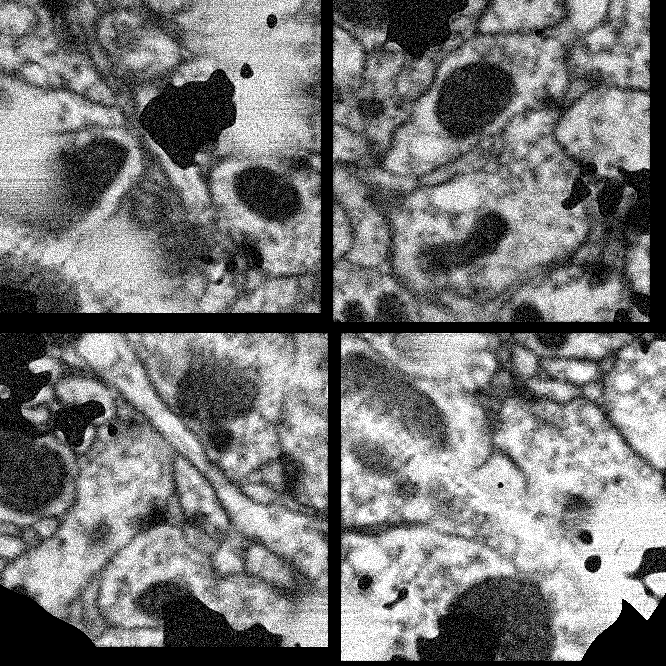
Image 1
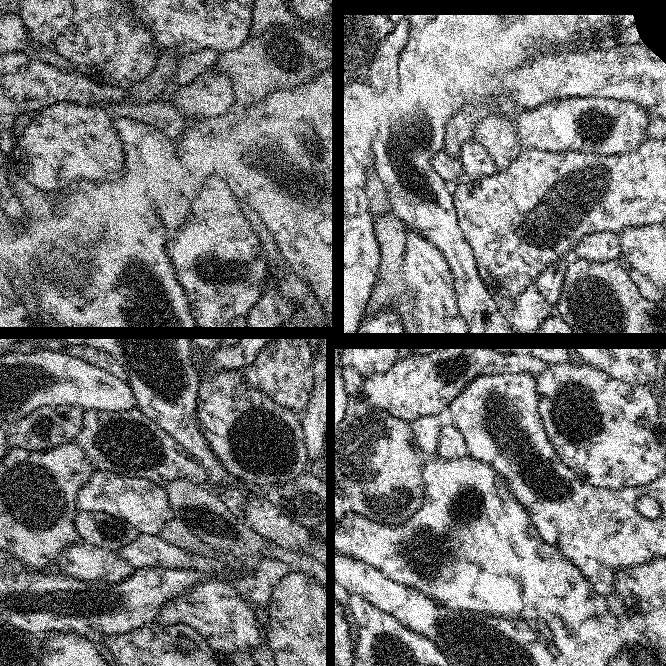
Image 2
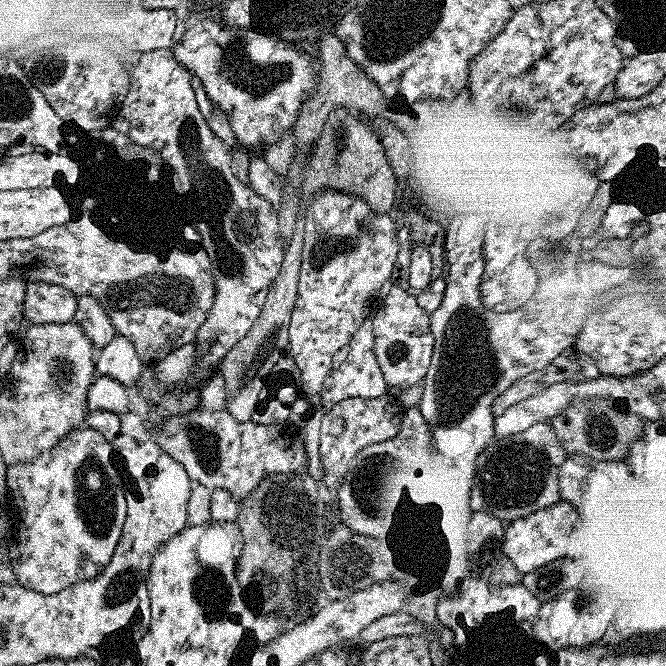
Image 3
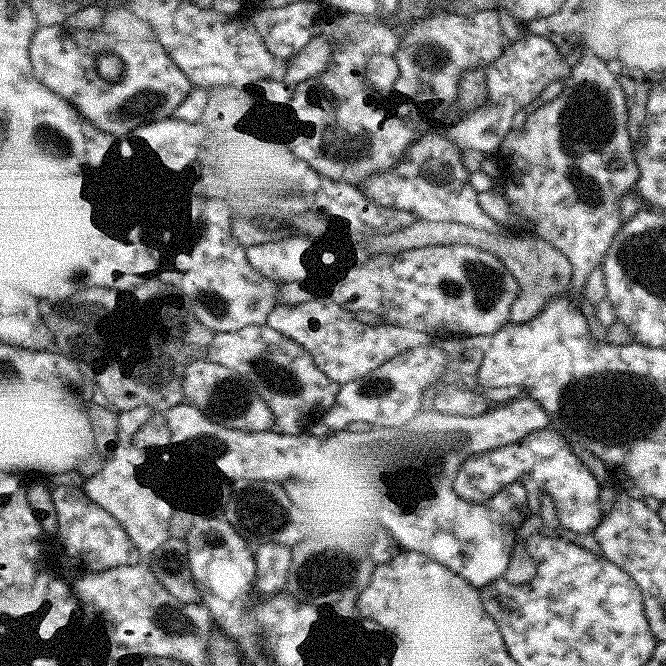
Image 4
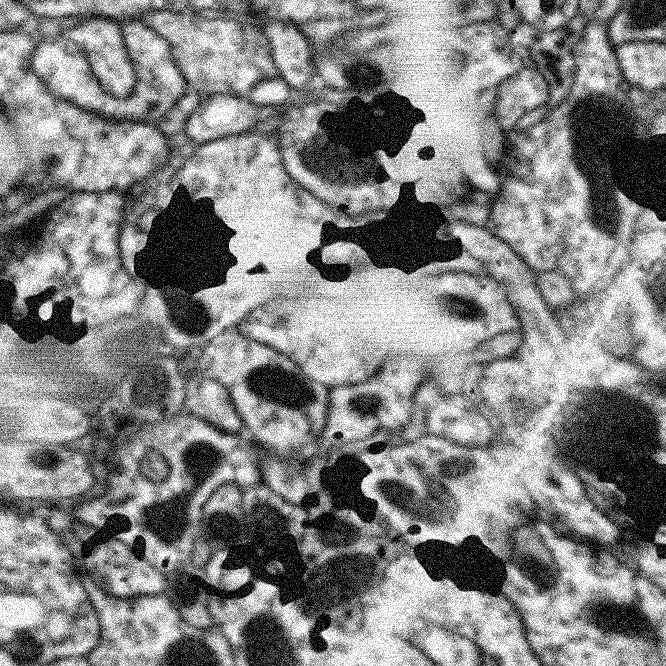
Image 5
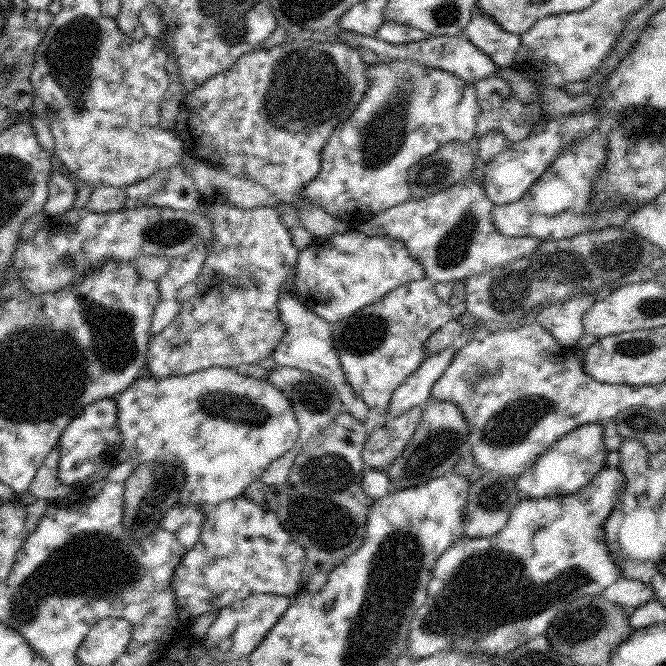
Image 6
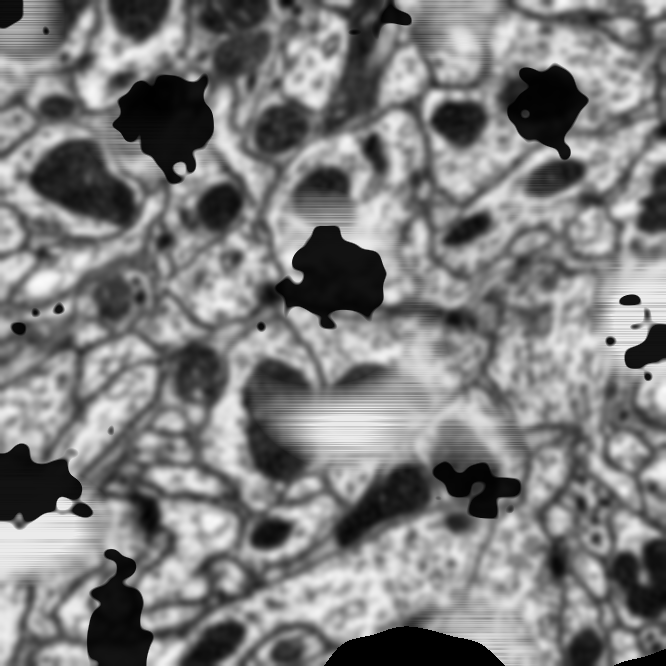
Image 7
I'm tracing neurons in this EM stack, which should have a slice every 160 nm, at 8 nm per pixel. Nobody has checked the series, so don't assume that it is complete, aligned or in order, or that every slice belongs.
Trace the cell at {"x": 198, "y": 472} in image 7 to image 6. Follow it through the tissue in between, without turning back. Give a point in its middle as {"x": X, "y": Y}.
{"x": 451, "y": 54}

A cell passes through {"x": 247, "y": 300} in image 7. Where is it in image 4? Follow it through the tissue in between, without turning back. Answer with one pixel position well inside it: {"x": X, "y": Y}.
{"x": 346, "y": 351}

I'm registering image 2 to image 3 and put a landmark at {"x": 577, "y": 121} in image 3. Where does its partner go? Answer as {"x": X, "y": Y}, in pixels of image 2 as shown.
{"x": 49, "y": 78}

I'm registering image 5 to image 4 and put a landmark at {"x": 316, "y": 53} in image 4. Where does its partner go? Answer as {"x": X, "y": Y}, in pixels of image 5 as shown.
{"x": 318, "y": 55}

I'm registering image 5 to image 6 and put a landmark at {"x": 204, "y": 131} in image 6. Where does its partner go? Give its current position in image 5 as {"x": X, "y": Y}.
{"x": 449, "y": 201}

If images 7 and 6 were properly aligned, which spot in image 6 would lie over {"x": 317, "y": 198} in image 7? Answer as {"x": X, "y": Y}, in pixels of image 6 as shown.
{"x": 256, "y": 320}

